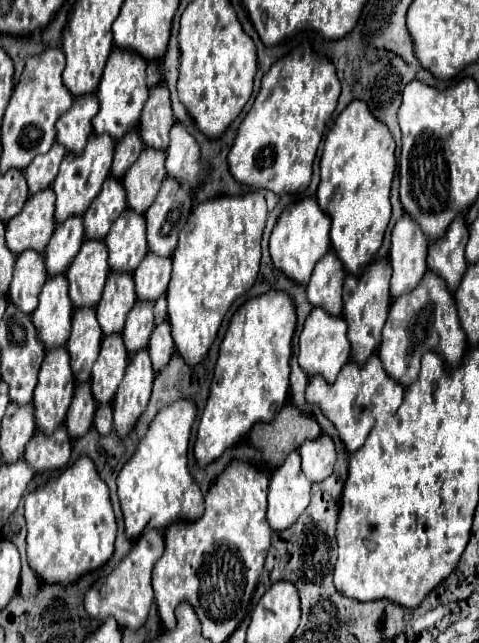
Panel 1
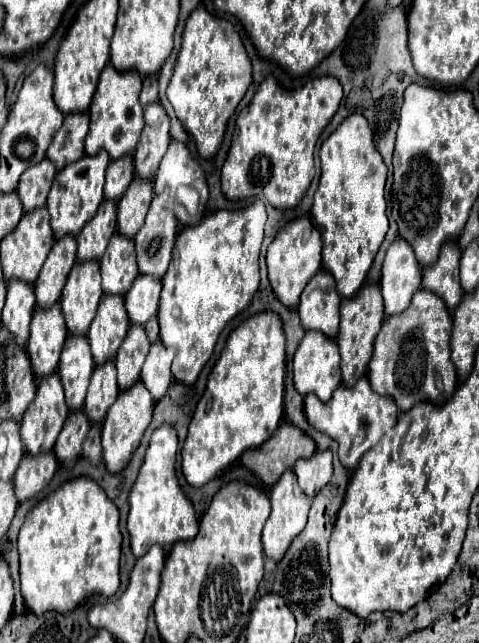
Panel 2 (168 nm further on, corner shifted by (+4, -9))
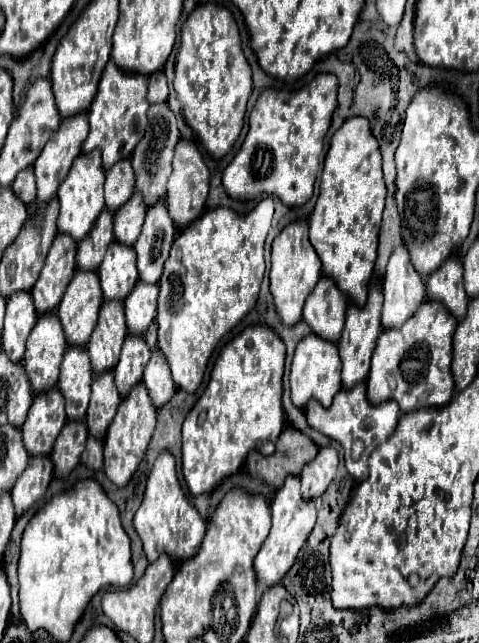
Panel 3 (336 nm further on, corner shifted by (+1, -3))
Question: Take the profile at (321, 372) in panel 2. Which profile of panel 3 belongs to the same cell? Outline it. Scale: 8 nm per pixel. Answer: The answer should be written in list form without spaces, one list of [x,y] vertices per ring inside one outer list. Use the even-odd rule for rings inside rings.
[[[308,335],[304,337],[296,351],[294,351],[294,359],[292,359],[292,367],[290,367],[290,397],[294,401],[294,405],[298,405],[298,409],[304,409],[308,405],[310,399],[320,401],[324,407],[332,405],[334,395],[342,389],[340,383],[340,357],[338,357],[338,349],[334,343],[324,341],[318,335]]]

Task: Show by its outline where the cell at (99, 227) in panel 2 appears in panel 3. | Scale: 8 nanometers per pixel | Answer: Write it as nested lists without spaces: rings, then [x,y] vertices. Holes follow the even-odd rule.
[[[104,209],[102,215],[98,217],[94,229],[78,243],[76,269],[80,269],[80,271],[96,271],[100,267],[108,245],[114,241],[112,227],[114,227],[112,213],[108,209]]]

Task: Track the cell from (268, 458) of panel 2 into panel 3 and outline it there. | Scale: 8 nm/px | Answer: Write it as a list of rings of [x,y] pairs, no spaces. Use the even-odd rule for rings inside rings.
[[[284,429],[276,441],[276,451],[268,457],[260,455],[258,451],[250,453],[246,459],[246,469],[250,477],[262,477],[264,483],[278,489],[282,487],[288,475],[298,475],[304,465],[308,465],[318,453],[318,447],[300,433],[298,429]]]

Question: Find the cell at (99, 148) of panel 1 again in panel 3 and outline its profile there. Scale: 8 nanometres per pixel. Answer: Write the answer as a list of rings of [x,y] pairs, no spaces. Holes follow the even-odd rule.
[[[98,153],[90,155],[78,155],[68,177],[62,181],[58,189],[58,203],[60,203],[60,215],[58,215],[58,233],[66,233],[74,237],[74,241],[82,241],[86,233],[94,227],[94,221],[104,209],[104,169]]]

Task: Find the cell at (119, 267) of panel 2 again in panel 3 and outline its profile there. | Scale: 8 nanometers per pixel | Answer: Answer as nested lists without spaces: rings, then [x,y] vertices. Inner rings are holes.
[[[112,243],[98,269],[104,301],[124,301],[138,281],[134,249]]]

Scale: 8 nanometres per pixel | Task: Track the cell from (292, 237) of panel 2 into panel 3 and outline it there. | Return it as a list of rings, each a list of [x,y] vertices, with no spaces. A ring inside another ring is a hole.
[[[294,221],[280,231],[272,243],[272,269],[270,269],[270,293],[274,307],[284,325],[294,325],[302,319],[302,307],[310,291],[320,279],[320,261],[308,241],[306,221]]]

